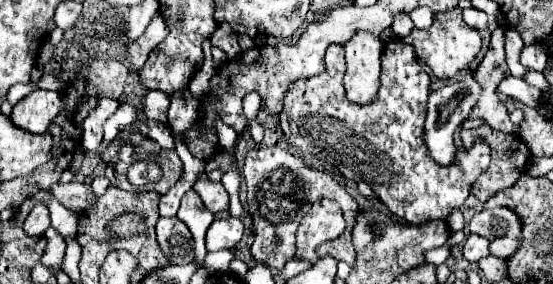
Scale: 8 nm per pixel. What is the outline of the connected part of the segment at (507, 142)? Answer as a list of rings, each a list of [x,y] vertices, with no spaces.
[[[487,124],[475,130],[461,130],[463,144],[471,144],[475,138],[483,138],[491,144],[491,164],[471,188],[471,192],[479,200],[487,202],[489,196],[495,196],[499,190],[513,186],[519,174],[527,168],[529,148],[525,146],[525,142],[497,132]]]

